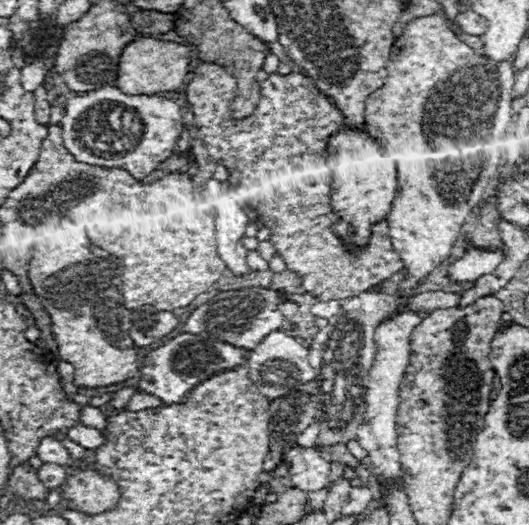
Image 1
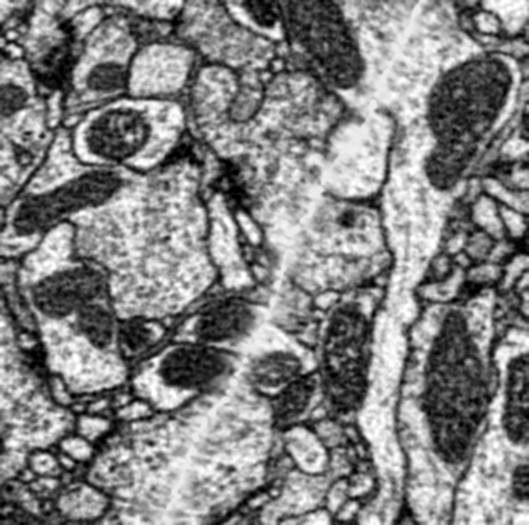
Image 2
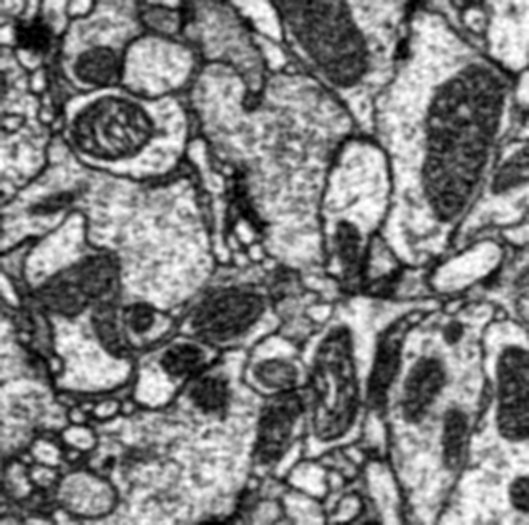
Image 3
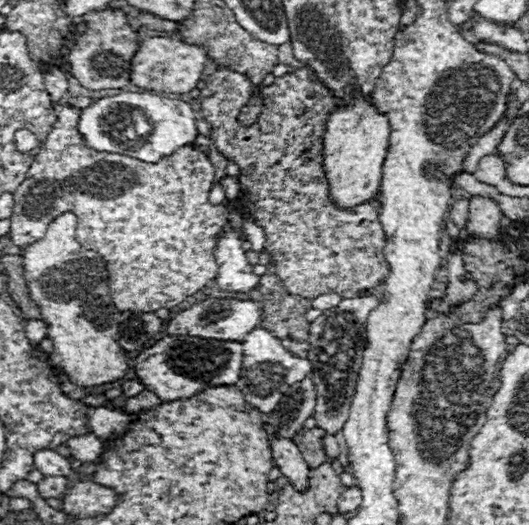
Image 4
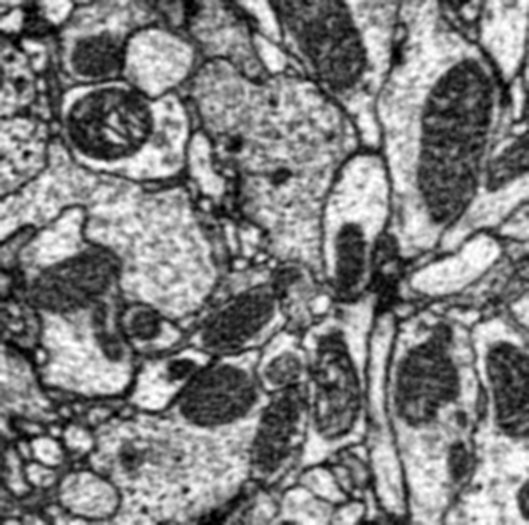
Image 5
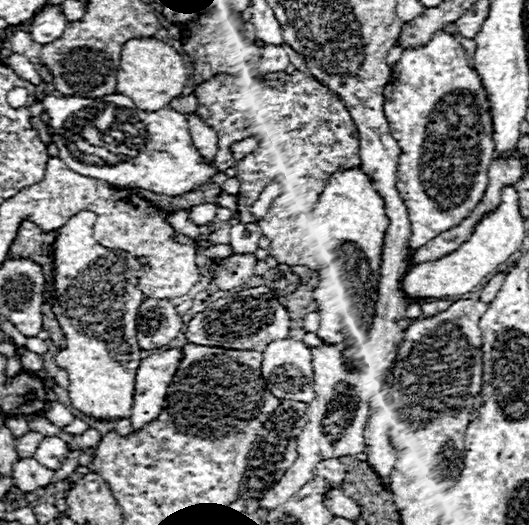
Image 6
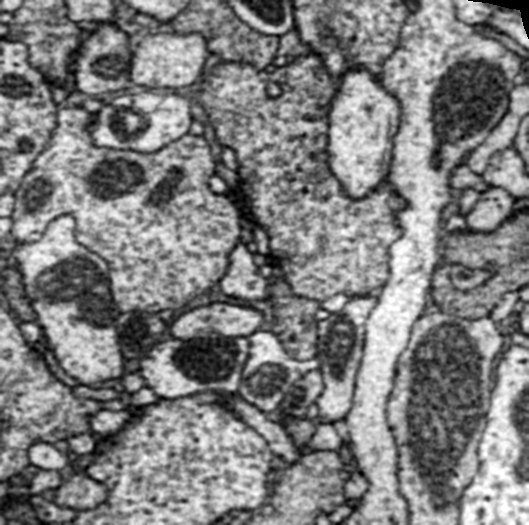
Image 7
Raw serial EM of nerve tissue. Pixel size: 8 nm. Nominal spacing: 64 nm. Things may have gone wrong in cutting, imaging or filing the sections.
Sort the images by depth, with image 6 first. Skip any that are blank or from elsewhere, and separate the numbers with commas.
6, 5, 3, 1, 2, 4, 7

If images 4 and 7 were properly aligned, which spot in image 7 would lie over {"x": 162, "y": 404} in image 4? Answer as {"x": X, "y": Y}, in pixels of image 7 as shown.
{"x": 159, "y": 403}

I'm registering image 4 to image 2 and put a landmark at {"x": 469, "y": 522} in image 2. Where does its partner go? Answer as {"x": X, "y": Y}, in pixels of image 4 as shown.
{"x": 461, "y": 512}

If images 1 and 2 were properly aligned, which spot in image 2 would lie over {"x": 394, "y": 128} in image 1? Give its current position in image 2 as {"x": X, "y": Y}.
{"x": 401, "y": 119}

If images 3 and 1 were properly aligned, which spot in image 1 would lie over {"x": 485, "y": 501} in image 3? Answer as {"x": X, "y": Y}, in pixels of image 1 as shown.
{"x": 492, "y": 499}

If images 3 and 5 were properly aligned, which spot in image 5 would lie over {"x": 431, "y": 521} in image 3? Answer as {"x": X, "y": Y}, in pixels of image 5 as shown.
{"x": 439, "y": 520}

